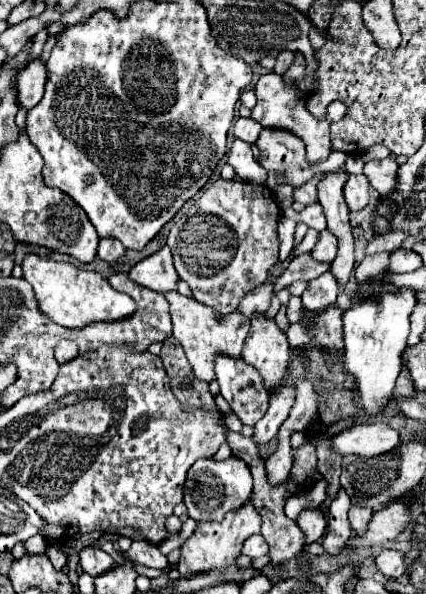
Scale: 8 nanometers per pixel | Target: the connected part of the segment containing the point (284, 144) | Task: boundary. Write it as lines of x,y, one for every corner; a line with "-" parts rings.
263,129
257,143
259,147
259,165
267,171
267,173
277,173
277,175
283,175
283,179
287,179
285,185
291,185
291,187
303,187
307,181
311,181
315,175
319,173
325,173
325,171
335,171
339,169
347,155
341,153
341,151
333,151
329,155
327,161
323,163
307,163
307,157
305,157
305,147
303,147
303,141
295,135
291,135
289,131
279,131
279,129

